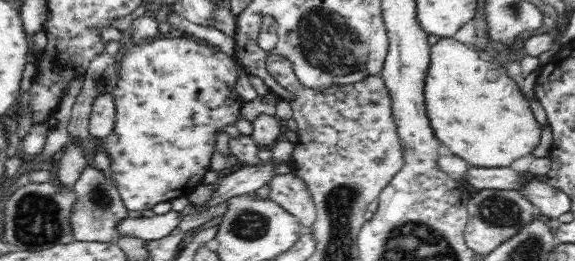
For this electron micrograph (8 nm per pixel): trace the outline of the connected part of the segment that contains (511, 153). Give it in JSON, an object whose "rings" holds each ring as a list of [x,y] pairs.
{"rings":[[[453,37],[440,38],[430,46],[430,52],[431,62],[424,78],[424,101],[435,136],[454,155],[478,167],[509,167],[517,158],[532,154],[541,138],[541,125],[533,116],[529,99],[525,98],[517,83],[507,76],[505,69],[501,65],[481,60],[478,49],[461,44]]]}

